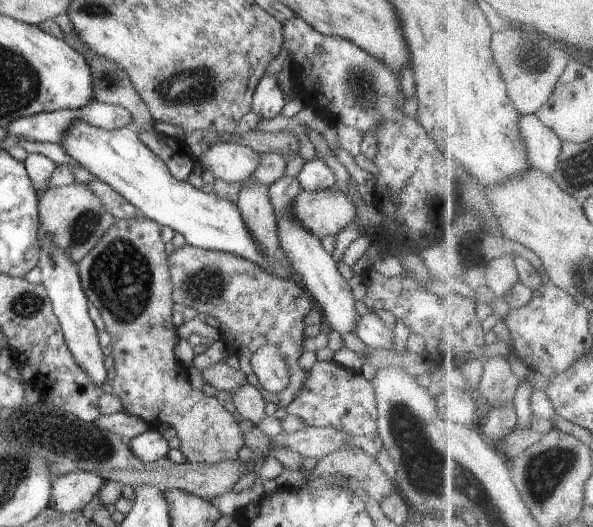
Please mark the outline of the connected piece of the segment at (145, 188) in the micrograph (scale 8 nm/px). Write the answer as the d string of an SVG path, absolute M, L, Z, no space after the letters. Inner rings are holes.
M80 119L70 127L70 131L58 144L80 167L88 170L98 181L106 183L130 205L140 209L142 216L180 233L192 247L232 253L250 259L276 277L297 279L284 251L278 249L278 255L272 259L264 255L264 251L248 231L246 223L242 221L242 213L238 211L236 204L220 198L213 191L204 193L187 181L174 179L166 164L152 153L133 126L105 130Z

